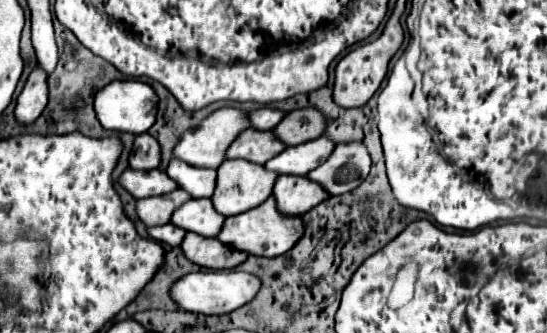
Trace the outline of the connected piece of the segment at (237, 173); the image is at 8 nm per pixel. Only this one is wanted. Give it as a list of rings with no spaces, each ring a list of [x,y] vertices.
[[[226,160],[218,168],[218,182],[216,182],[216,190],[212,196],[214,208],[224,216],[236,216],[250,208],[256,208],[272,194],[276,178],[278,178],[278,174],[266,170],[260,164],[252,164],[248,160]]]

